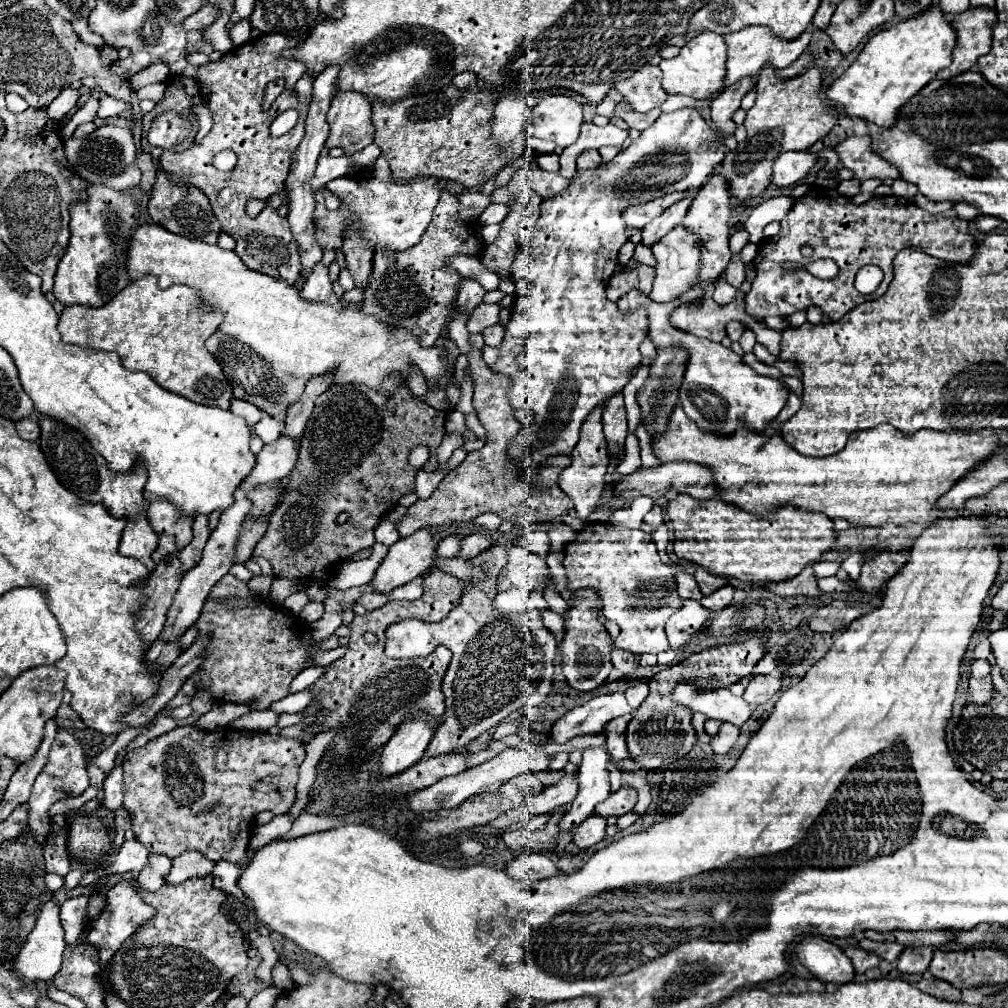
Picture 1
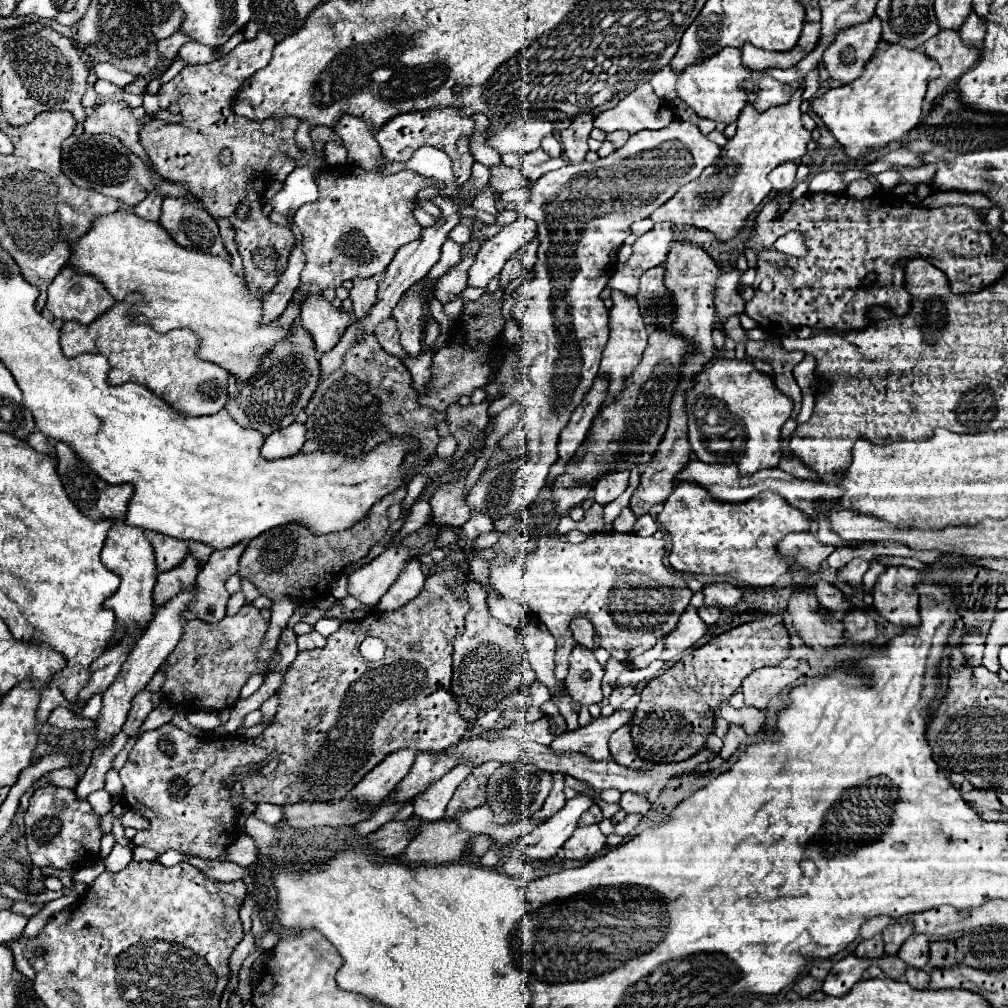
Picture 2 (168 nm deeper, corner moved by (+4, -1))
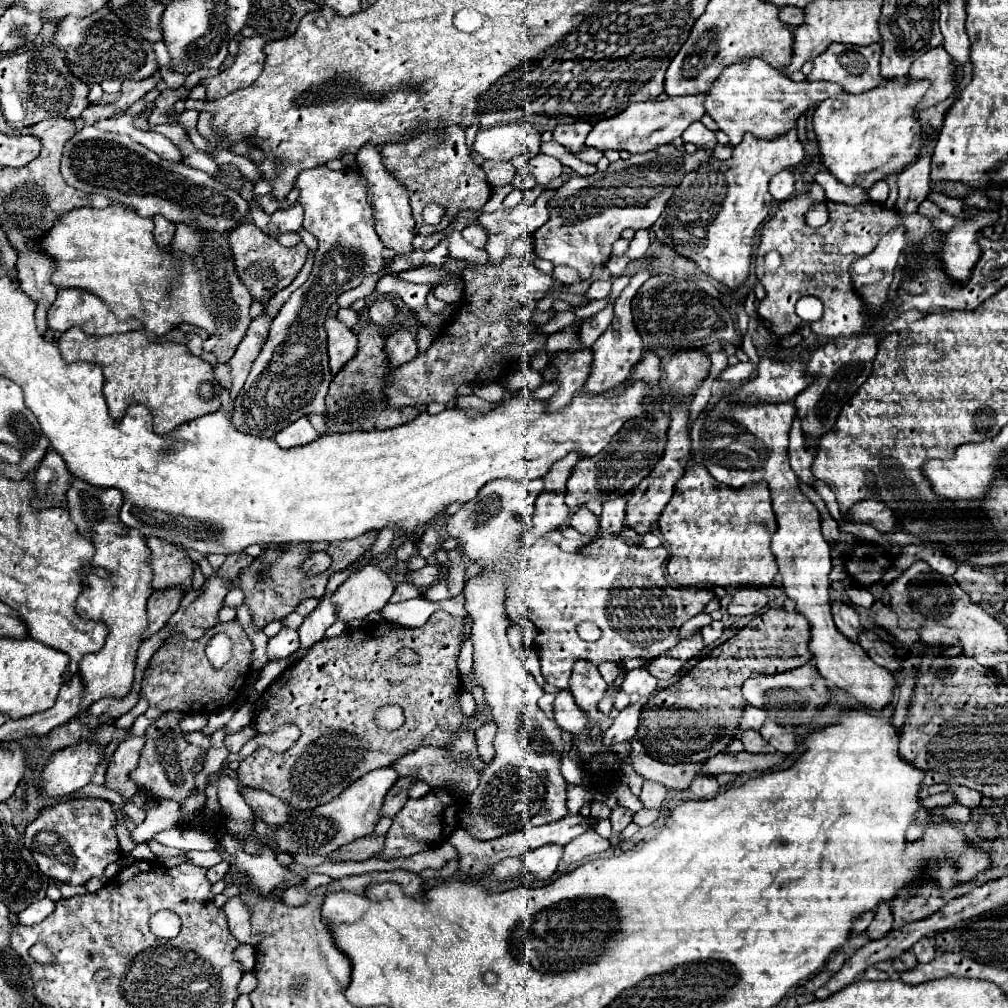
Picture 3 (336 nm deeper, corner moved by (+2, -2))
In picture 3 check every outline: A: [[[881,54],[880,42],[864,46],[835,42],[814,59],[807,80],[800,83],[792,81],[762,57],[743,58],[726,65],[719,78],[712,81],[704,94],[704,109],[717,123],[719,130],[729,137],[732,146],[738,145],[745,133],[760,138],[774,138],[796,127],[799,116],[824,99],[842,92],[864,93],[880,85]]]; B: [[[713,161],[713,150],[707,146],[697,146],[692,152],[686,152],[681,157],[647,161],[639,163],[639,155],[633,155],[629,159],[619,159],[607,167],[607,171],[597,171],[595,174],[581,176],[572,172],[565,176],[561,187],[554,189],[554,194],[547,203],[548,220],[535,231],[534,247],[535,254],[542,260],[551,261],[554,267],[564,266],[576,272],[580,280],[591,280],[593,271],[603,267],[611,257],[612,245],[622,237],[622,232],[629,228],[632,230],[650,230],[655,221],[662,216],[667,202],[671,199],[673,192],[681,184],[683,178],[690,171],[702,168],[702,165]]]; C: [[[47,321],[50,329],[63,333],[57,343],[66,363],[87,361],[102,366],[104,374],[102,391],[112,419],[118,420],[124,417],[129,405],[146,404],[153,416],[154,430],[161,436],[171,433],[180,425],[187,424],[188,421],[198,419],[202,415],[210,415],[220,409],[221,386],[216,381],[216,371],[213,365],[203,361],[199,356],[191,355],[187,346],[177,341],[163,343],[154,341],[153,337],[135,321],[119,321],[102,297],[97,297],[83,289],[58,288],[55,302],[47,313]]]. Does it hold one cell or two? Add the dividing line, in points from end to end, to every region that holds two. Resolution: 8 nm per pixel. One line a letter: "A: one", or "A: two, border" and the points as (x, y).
A: two, border (807, 80), (831, 80), (844, 91)
B: one
C: two, border (142, 329), (98, 335), (88, 334), (78, 326), (71, 326), (62, 332)

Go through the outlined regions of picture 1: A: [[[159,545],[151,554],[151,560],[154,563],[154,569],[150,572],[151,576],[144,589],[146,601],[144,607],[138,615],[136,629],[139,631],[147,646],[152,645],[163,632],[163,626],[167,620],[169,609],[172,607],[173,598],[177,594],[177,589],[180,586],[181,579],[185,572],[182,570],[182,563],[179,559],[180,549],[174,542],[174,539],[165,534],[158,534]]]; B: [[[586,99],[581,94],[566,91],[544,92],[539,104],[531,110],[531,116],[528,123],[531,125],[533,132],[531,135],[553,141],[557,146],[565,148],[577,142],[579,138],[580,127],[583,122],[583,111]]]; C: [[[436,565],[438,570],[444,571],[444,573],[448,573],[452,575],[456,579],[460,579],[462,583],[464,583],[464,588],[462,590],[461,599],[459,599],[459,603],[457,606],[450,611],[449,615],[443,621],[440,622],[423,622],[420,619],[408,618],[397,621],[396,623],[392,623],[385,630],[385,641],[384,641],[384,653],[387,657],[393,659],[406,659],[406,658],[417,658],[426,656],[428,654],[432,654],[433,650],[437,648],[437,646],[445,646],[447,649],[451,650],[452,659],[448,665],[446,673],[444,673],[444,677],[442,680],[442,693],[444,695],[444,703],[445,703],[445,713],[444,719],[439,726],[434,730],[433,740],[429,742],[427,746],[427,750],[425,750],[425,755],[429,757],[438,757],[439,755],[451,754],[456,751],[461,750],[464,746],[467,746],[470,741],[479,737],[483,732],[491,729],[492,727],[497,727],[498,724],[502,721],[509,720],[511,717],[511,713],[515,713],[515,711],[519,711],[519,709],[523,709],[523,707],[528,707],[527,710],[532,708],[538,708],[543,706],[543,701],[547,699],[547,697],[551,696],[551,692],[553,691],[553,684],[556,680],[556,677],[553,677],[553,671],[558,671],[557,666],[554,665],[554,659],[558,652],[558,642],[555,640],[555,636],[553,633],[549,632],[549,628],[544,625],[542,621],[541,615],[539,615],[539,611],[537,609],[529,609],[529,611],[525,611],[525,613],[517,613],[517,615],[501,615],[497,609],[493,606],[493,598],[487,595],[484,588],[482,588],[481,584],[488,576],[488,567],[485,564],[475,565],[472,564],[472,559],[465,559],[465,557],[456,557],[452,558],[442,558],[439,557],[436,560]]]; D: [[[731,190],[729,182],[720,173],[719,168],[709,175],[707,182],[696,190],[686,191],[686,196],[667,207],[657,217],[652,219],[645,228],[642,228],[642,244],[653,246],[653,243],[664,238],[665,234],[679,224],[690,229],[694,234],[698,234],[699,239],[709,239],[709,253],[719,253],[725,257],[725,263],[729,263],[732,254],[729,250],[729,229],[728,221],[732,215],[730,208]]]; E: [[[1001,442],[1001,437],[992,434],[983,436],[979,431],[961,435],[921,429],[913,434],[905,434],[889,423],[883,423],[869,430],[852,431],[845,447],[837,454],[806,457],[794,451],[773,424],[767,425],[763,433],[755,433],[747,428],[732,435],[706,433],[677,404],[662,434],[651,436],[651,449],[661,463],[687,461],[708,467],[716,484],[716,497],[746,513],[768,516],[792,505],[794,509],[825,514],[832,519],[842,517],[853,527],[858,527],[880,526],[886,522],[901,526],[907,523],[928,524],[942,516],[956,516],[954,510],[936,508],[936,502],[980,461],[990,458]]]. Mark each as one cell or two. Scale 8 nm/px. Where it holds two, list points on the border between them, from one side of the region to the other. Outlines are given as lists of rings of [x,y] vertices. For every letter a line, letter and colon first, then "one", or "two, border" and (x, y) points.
A: one
B: one
C: one
D: two, border (696, 190), (681, 220), (682, 223)
E: one

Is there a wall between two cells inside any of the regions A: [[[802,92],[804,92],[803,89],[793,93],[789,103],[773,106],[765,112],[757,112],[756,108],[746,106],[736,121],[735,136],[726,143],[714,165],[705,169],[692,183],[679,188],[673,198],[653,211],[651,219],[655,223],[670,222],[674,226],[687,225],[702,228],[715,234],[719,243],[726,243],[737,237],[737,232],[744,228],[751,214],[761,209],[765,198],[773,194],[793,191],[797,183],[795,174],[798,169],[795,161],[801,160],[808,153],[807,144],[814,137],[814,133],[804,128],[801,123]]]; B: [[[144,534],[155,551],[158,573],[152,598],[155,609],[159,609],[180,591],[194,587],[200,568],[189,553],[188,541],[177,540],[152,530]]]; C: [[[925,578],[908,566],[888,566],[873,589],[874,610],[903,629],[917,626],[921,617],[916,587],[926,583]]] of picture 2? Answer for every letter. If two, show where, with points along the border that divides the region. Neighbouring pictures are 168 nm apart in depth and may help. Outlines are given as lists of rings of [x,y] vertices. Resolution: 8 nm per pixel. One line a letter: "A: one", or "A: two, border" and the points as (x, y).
A: two, border (794, 161), (780, 163), (768, 174), (767, 179), (773, 193)
B: two, border (189, 554), (174, 567), (158, 573)
C: one

